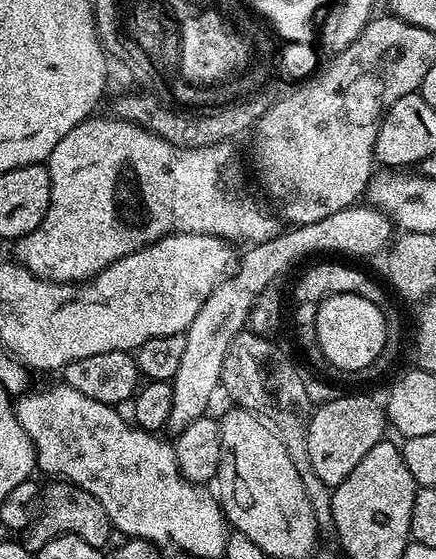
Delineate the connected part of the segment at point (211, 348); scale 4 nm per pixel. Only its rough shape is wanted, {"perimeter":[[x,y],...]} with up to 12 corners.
{"perimeter":[[371,205],[253,244],[184,332],[167,430],[209,414],[222,357],[256,298],[298,259],[380,254]]}

